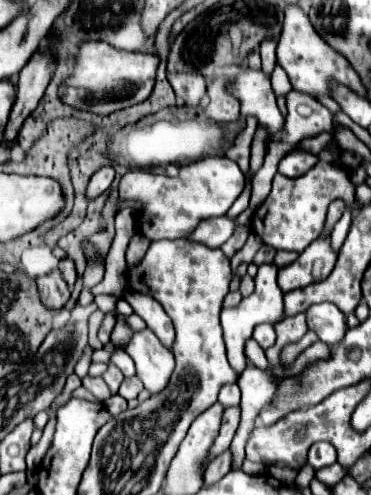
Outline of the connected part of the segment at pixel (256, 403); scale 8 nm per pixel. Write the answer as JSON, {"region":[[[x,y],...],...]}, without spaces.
{"region":[[[250,366],[240,374],[238,386],[242,390],[242,402],[240,402],[242,420],[240,420],[236,438],[232,440],[232,446],[230,446],[230,450],[236,458],[236,462],[232,464],[234,468],[242,466],[246,438],[250,436],[250,432],[254,428],[256,414],[264,408],[264,402],[268,402],[268,398],[272,396],[272,382],[268,382],[268,374],[264,374],[262,370],[256,370],[256,366]]]}

